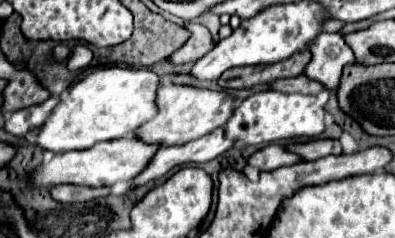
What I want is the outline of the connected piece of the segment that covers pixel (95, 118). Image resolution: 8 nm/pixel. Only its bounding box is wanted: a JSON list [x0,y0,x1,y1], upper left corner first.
[33,69,159,153]

